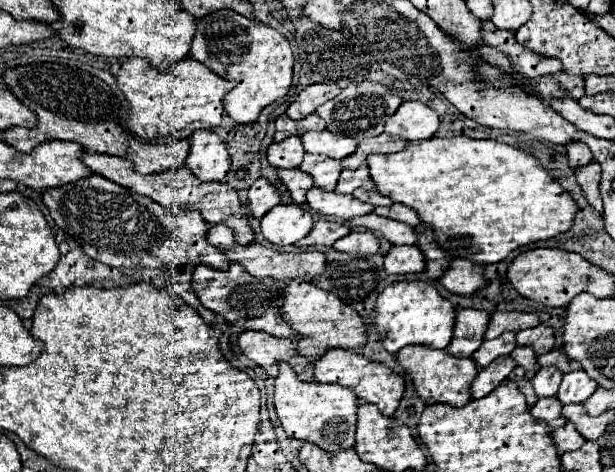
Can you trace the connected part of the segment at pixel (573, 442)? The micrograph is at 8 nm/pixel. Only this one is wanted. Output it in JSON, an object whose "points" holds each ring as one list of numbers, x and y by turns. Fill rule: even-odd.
{"points":[[567,422,565,426,553,430,551,436,553,436,553,440,555,440,555,446,557,446,559,454,577,450,577,448,581,448,581,446,587,442,587,440,577,432,577,428,575,428,571,422]]}

